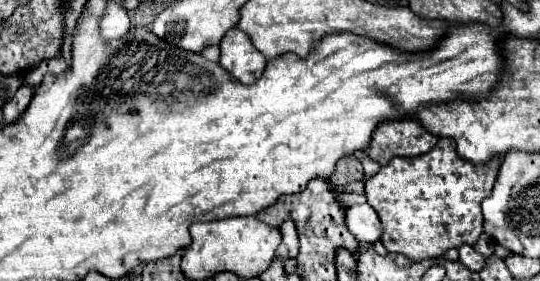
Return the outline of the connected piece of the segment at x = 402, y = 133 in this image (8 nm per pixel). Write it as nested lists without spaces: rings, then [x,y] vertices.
[[[399,118],[399,122],[381,122],[363,152],[381,166],[387,166],[395,156],[415,158],[427,154],[437,140],[439,138],[425,130],[417,120]]]

